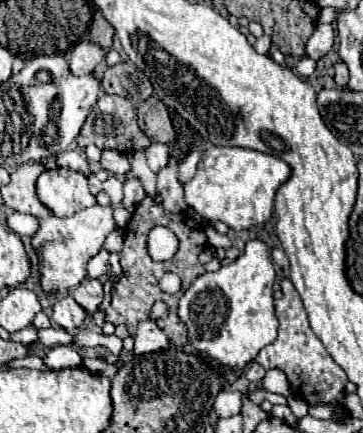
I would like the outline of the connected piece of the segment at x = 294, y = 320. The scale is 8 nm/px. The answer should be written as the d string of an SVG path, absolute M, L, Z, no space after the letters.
M285 278L281 282L281 290L283 290L283 300L275 300L275 312L279 318L279 336L273 344L267 344L259 354L257 354L257 362L265 368L279 368L287 374L293 394L301 400L305 400L307 404L337 404L343 396L343 388L345 388L345 372L341 366L333 364L333 358L329 358L329 354L321 348L321 340L315 336L315 332L311 330L309 322L307 322L307 314L303 308L303 302L299 298L299 292L295 290L295 286L291 284L289 278Z

